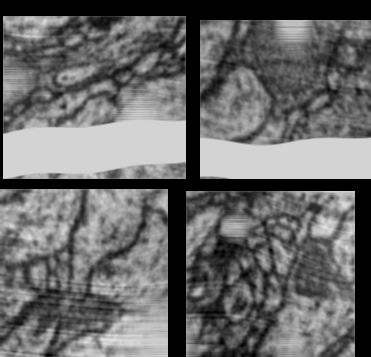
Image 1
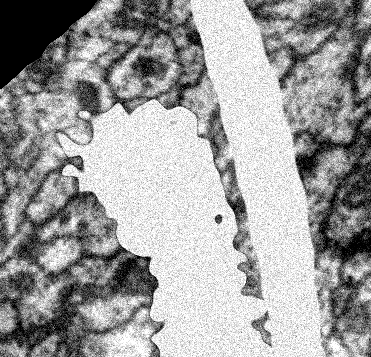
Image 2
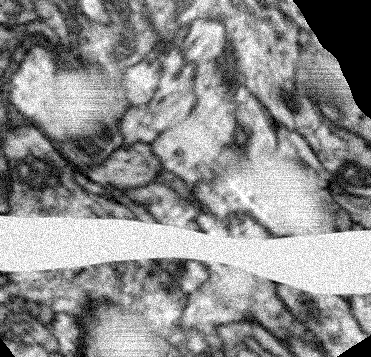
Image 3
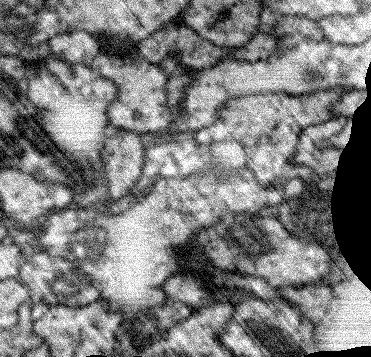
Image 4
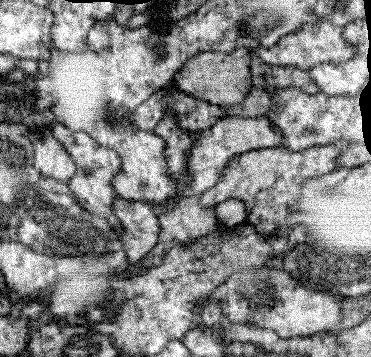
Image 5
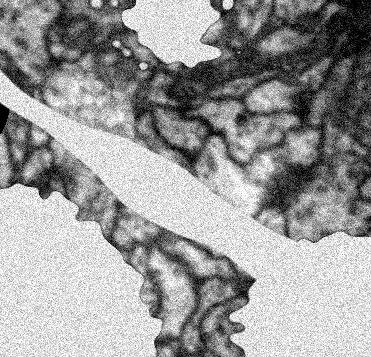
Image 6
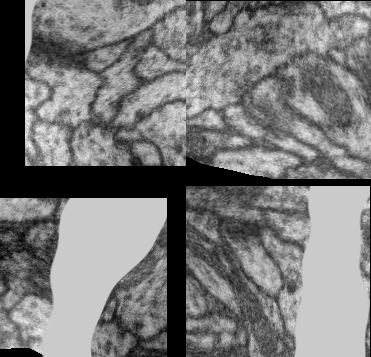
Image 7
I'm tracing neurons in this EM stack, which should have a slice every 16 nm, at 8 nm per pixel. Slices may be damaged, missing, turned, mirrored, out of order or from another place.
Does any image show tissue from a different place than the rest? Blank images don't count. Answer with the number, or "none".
1

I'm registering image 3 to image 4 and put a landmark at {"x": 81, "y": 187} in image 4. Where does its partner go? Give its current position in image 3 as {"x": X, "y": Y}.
{"x": 77, "y": 145}

